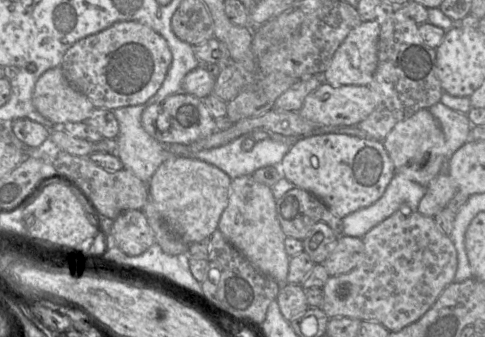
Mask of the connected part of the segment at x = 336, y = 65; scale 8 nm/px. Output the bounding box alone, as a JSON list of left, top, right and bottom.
[322,20,380,87]

